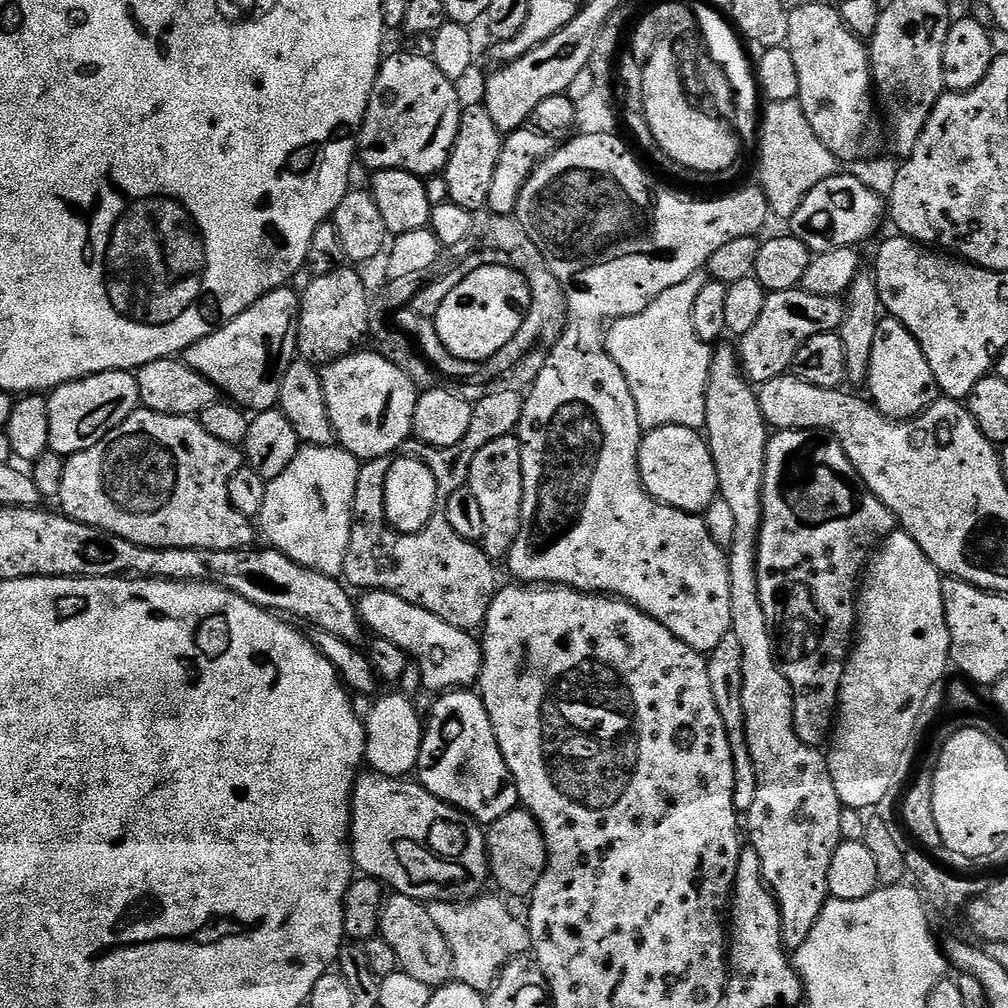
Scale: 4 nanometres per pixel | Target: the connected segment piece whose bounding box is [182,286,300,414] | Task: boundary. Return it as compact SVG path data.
M288 286L275 288L238 318L214 334L194 342L182 353L185 364L209 380L217 393L249 413L273 411L279 405L282 378L297 359L296 339L300 321L300 296Z

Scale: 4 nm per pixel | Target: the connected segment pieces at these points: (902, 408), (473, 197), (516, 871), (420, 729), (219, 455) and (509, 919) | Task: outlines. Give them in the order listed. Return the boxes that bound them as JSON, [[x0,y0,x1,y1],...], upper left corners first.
[[867,319,938,422],[442,103,502,214],[486,806,548,897],[364,690,425,780],[58,407,258,550],[428,894,532,993]]

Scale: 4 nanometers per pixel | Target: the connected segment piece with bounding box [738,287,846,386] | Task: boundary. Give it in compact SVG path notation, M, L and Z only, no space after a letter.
M803 287L782 290L781 292L770 292L766 298L766 306L762 306L762 315L752 329L746 330L746 334L739 337L738 355L740 367L744 369L744 375L748 383L759 386L770 382L774 378L785 375L791 369L794 354L798 354L800 347L806 343L811 336L835 332L844 320L846 304L839 296L819 296L805 292Z

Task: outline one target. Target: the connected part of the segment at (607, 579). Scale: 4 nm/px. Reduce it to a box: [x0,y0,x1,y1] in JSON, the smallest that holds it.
[506,131,770,654]

